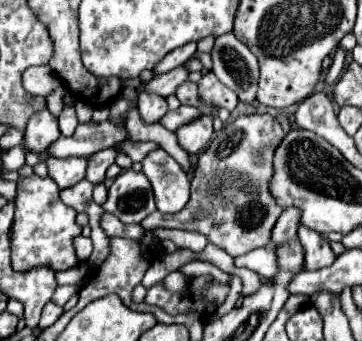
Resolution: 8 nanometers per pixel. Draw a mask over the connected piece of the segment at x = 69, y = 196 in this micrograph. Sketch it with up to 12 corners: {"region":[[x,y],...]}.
{"region":[[82,179],[62,189],[60,199],[100,225],[104,209],[92,201],[92,183]]}

